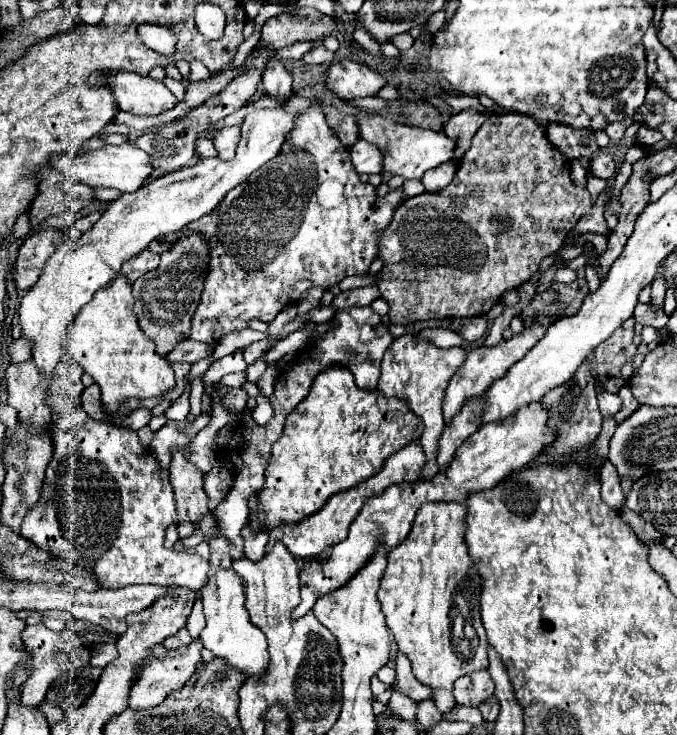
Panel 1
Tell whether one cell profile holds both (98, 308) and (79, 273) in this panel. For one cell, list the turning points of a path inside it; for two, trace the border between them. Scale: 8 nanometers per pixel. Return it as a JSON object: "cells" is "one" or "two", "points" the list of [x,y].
{"cells":"two","points":[[65,351],[64,338],[67,337],[69,327],[74,323],[82,308],[93,300],[97,291],[109,286],[115,277],[118,276]]}

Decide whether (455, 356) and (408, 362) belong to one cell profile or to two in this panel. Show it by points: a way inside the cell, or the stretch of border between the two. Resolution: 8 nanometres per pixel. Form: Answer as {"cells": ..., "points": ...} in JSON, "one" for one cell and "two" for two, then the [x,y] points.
{"cells":"one","points":[[433,357]]}

